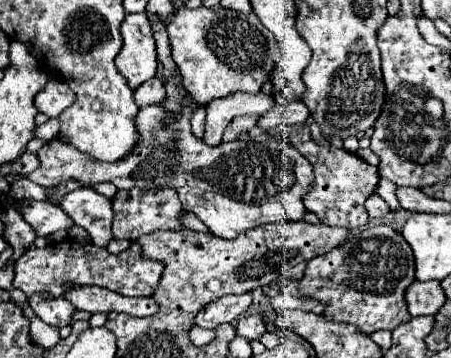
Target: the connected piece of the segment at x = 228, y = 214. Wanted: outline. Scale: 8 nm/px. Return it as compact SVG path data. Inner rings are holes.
M190 94L184 96L184 116L176 118L170 112L164 110L164 104L158 106L146 106L140 108L138 118L136 118L136 128L138 128L138 144L130 152L128 158L118 160L118 162L100 162L92 160L92 156L84 156L84 152L76 152L70 144L62 144L56 138L46 142L42 150L38 152L40 158L40 168L28 174L26 178L44 186L48 194L52 196L52 188L76 180L80 186L94 186L98 182L110 182L118 190L130 190L130 188L174 188L180 196L180 202L184 204L186 210L194 212L214 236L232 240L236 234L250 230L260 224L270 224L270 222L280 222L280 220L302 220L306 208L302 204L302 196L310 190L312 180L314 180L314 168L312 164L290 144L278 142L278 140L268 140L268 142L230 142L230 144L220 144L216 148L206 146L202 140L198 140L192 130L190 130L190 116L196 110L196 102L192 100Z

